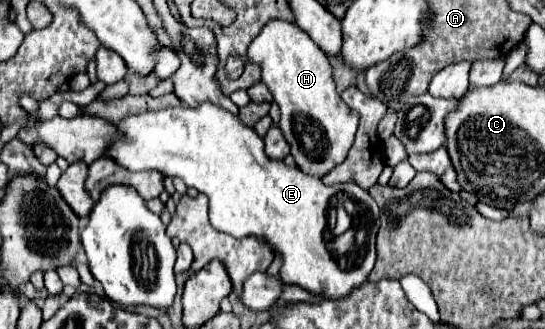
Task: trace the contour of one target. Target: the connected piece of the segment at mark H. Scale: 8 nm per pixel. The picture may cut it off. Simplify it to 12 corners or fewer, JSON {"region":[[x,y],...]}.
{"region":[[271,19],[247,49],[301,171],[345,161],[359,115],[321,47]]}

